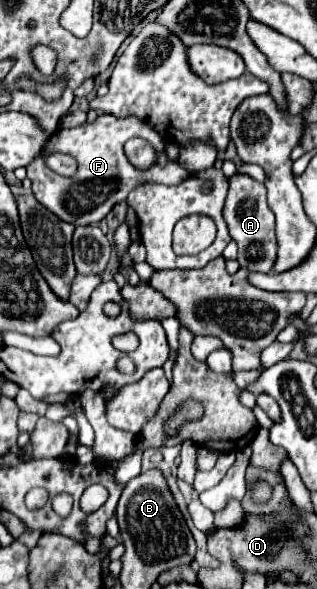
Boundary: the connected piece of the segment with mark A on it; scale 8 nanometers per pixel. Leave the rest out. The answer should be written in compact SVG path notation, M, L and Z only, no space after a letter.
M235 174L229 180L229 194L223 206L223 218L229 228L229 236L237 242L237 262L249 272L269 272L277 258L275 240L275 216L267 206L267 190L261 182L249 176Z

